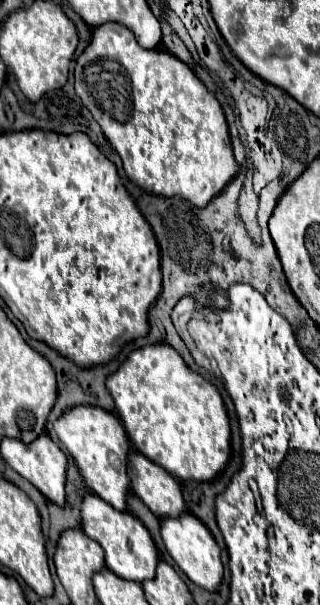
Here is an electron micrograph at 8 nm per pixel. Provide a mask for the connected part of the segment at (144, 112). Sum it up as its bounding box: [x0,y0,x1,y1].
[75,23,239,207]

